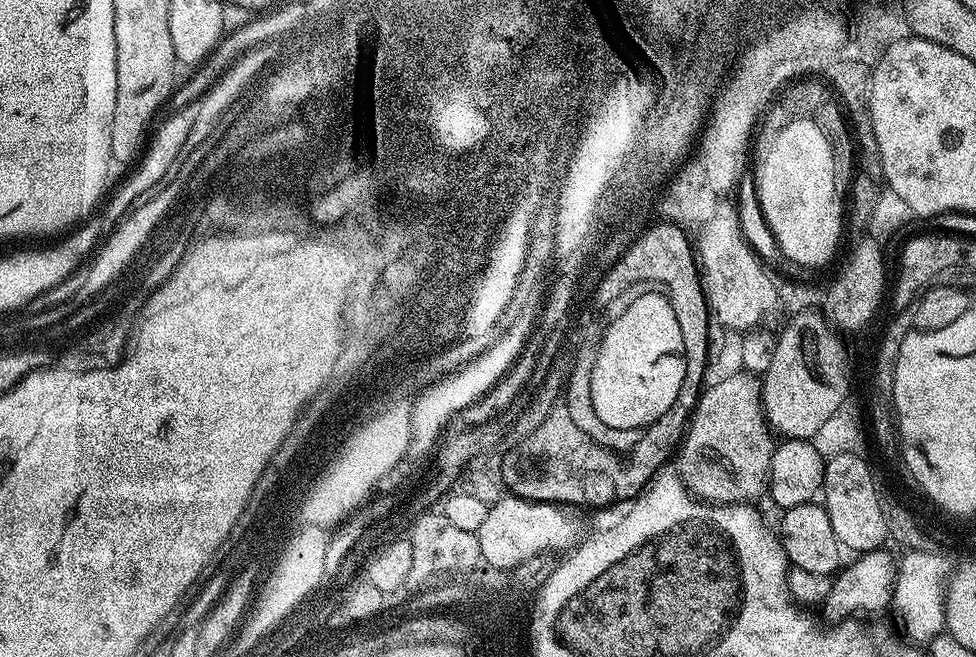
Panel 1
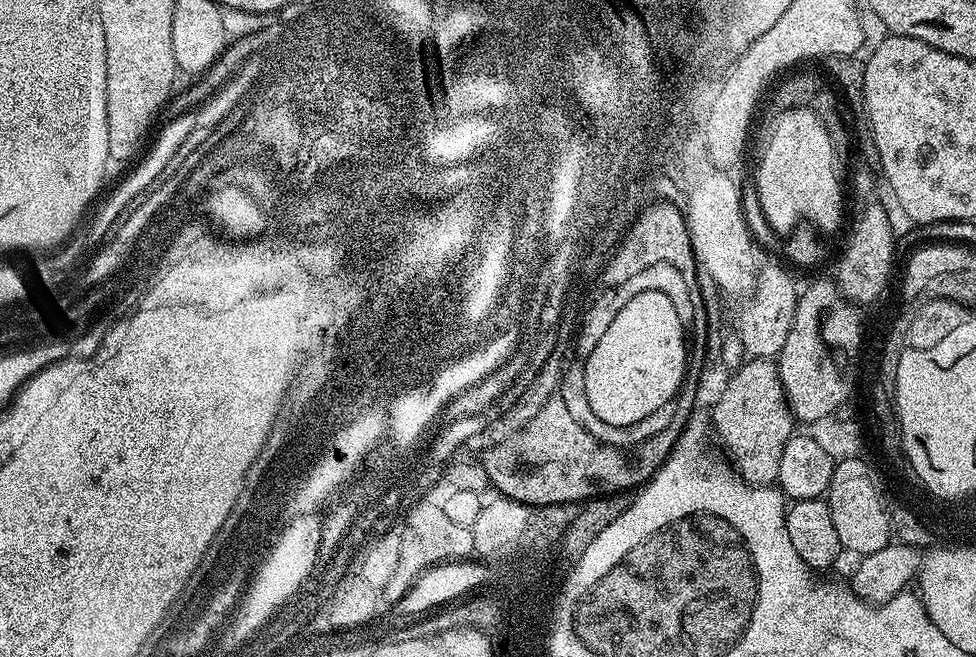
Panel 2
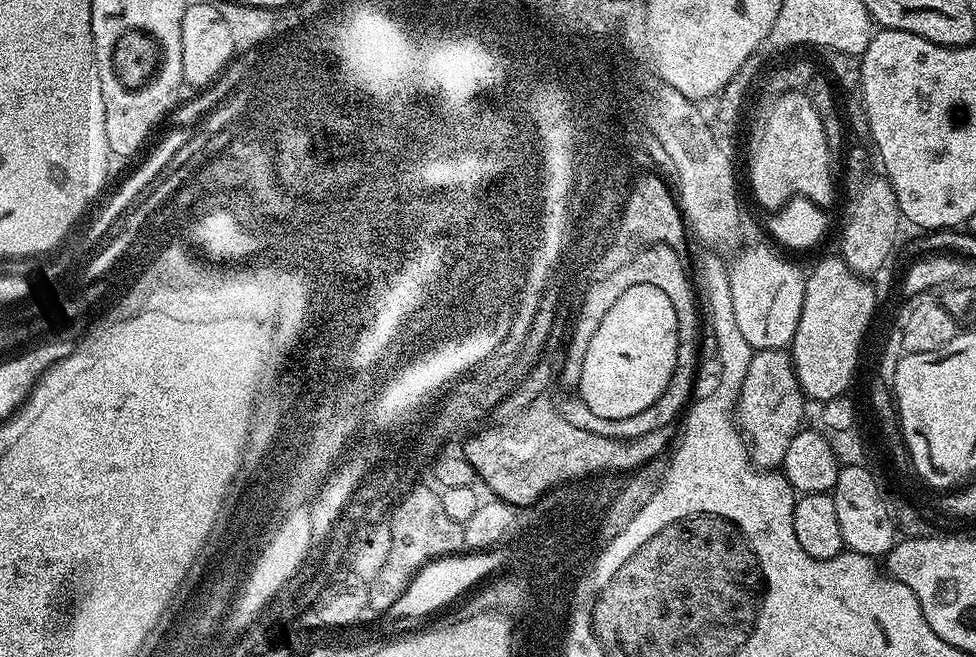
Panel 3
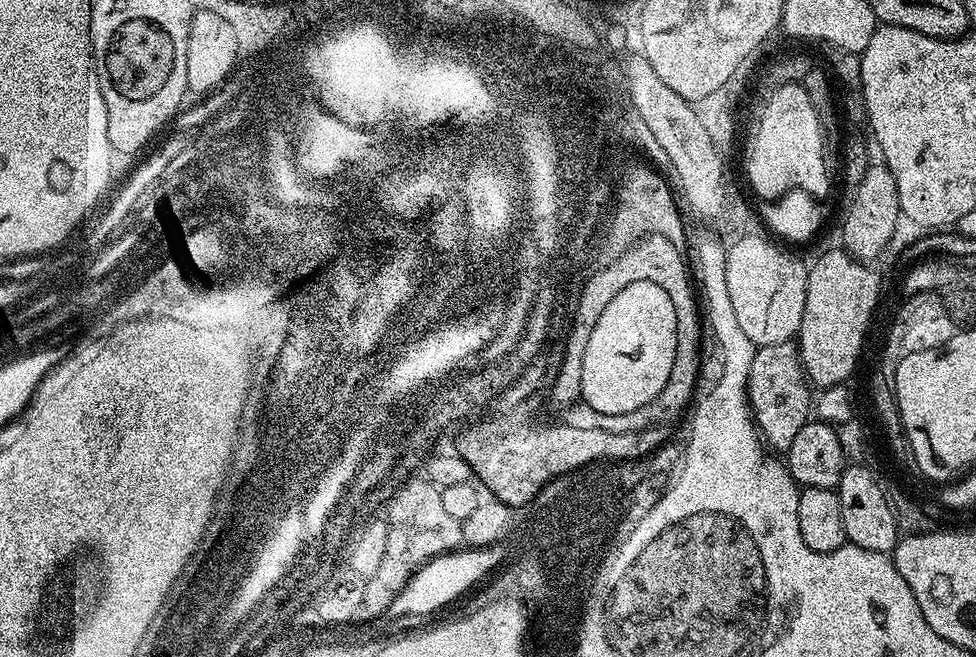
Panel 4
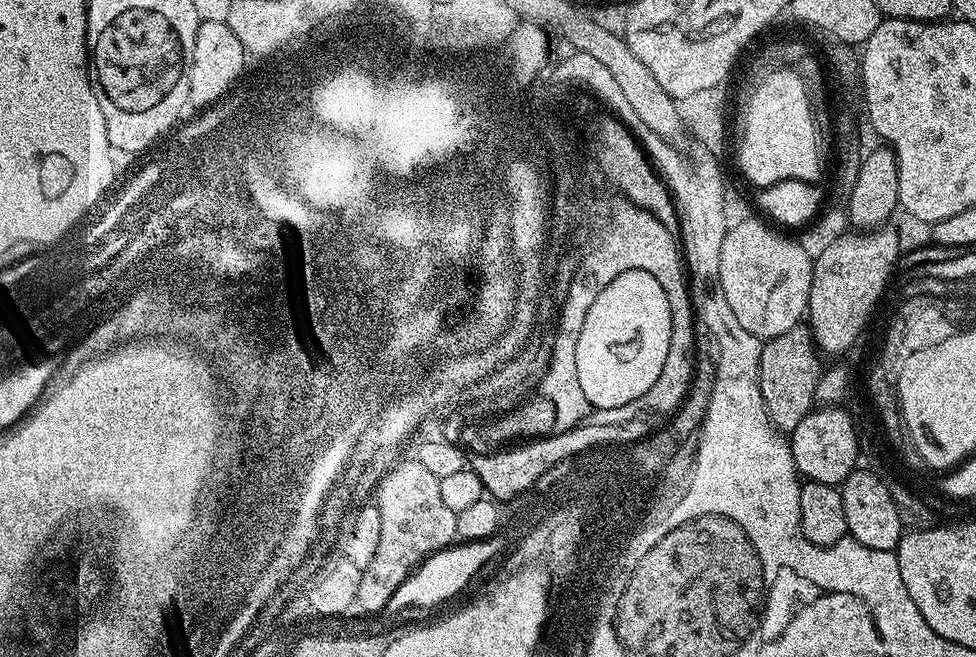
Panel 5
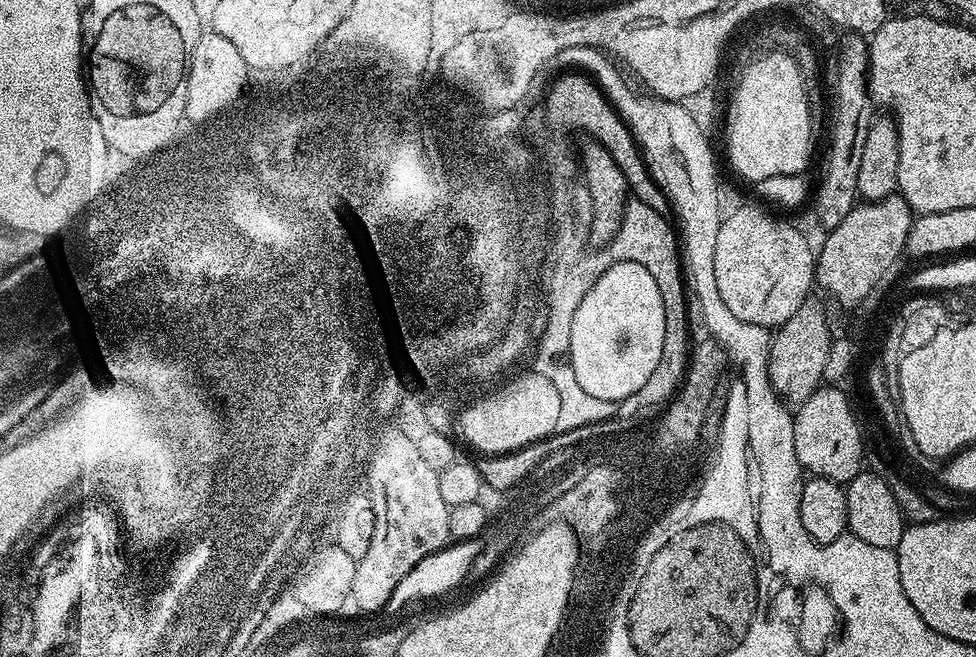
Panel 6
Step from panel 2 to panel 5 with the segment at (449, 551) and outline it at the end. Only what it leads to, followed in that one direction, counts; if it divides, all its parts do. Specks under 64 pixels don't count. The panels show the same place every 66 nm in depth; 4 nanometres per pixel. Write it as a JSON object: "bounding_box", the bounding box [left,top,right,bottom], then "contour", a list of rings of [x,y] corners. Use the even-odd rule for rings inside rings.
{"bounding_box":[358,468,457,614],"contour":[[[407,468],[393,472],[392,476],[384,481],[380,488],[380,507],[382,528],[378,534],[378,546],[374,550],[374,558],[370,562],[372,570],[366,570],[362,576],[361,585],[358,589],[358,599],[364,604],[364,608],[372,608],[376,614],[383,613],[393,598],[394,592],[398,590],[409,575],[427,560],[430,555],[447,548],[457,539],[456,534],[456,512],[449,510],[442,503],[442,490],[436,487],[436,481],[428,472]]]}

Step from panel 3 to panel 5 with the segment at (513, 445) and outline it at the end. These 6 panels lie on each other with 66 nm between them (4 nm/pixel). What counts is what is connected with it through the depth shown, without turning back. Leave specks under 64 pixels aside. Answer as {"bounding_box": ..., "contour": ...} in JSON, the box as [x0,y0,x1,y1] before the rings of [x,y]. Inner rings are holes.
{"bounding_box":[470,418,650,502],"contour":[[[637,418],[634,420],[627,420],[625,424],[614,424],[609,422],[604,428],[589,428],[586,422],[578,424],[575,428],[568,430],[567,432],[558,432],[549,436],[541,436],[539,438],[529,439],[527,442],[520,442],[516,445],[517,448],[510,448],[512,446],[504,446],[499,450],[501,452],[484,452],[481,456],[471,457],[470,467],[474,473],[478,476],[484,486],[485,493],[491,499],[497,502],[503,502],[503,500],[512,500],[515,496],[523,497],[525,493],[532,490],[539,479],[542,478],[542,474],[546,474],[548,470],[555,463],[562,461],[571,461],[574,456],[580,456],[583,452],[588,452],[591,448],[603,449],[605,446],[619,446],[622,444],[634,444],[640,440],[649,439],[650,428],[648,428],[647,419]]]}

